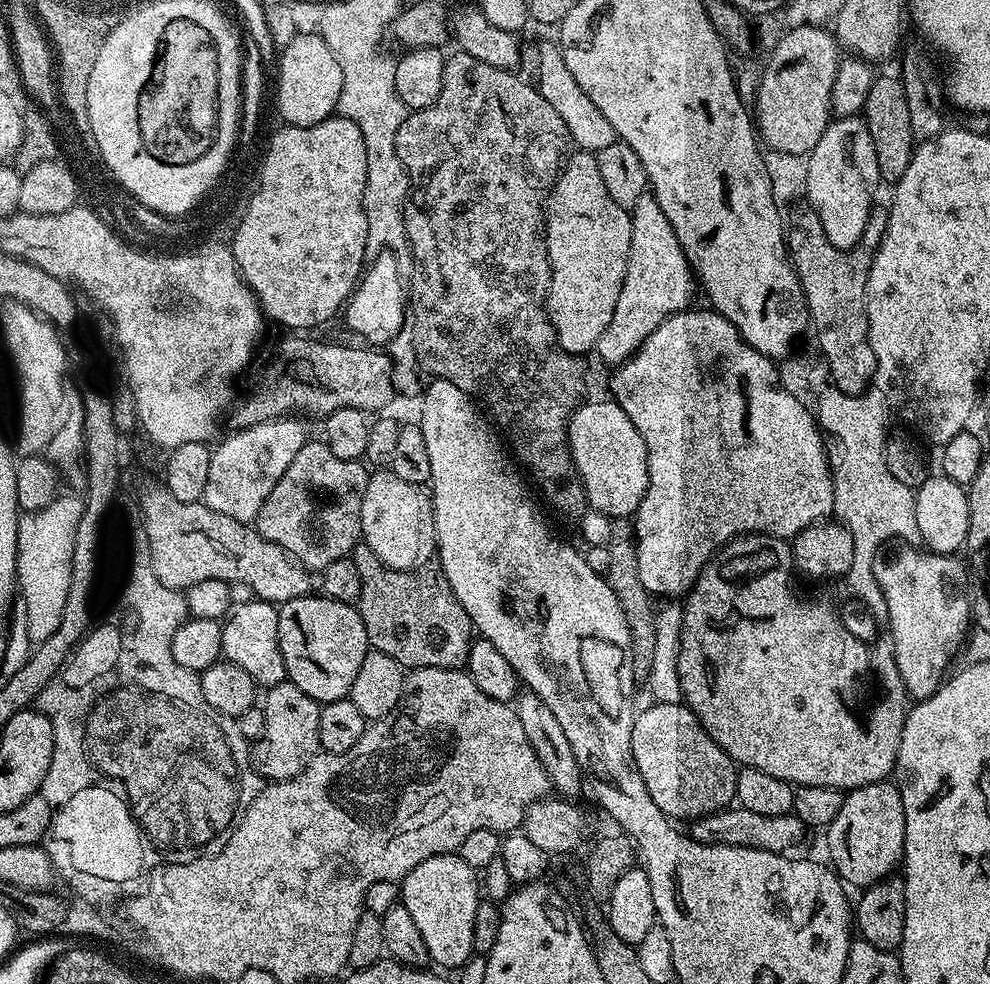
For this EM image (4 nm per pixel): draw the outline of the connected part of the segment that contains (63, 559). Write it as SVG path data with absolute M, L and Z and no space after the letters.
M59 495L36 511L21 515L16 530L16 584L18 600L25 610L26 634L33 646L46 642L62 626L66 600L74 573L75 535L85 501L79 495Z

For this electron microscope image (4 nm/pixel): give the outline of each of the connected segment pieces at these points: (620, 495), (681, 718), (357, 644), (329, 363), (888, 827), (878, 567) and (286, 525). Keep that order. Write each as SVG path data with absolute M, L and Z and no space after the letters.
M590 400L581 403L568 419L568 450L576 463L576 475L580 477L580 484L584 487L584 499L587 507L593 512L601 512L609 518L631 517L638 510L648 489L646 442L642 442L638 426L634 426L634 422L626 418L626 410L622 410L622 406L618 406L615 400Z
M687 704L649 705L633 715L632 753L654 806L676 822L691 822L711 812L723 812L736 799L737 765L706 734Z
M309 594L279 605L278 642L282 662L286 662L287 679L321 706L343 700L351 693L362 658L370 651L359 611L351 604L331 600L323 594Z
M284 334L281 340L265 343L259 349L248 397L227 413L229 429L249 428L263 420L293 414L323 418L343 408L353 408L365 414L376 414L383 409L380 407L384 404L384 392L392 392L394 388L387 351L376 346L351 348L348 344L323 344L304 336L307 335Z
M881 782L853 788L845 795L838 818L834 818L826 829L831 867L845 885L857 884L860 890L886 880L901 867L905 834L904 807L895 783Z
M910 542L885 543L874 554L872 569L884 595L896 672L904 683L901 684L903 691L913 701L918 701L940 689L952 655L959 648L961 651L970 631L972 602L967 591L948 592L948 580L965 579L966 576L966 564L959 555L927 550L916 552L915 548Z
M322 442L306 443L294 454L294 462L290 462L274 490L270 490L262 510L256 515L254 527L262 538L278 545L301 568L319 570L330 566L330 562L349 555L361 539L360 511L369 475L369 469L360 460L337 458Z

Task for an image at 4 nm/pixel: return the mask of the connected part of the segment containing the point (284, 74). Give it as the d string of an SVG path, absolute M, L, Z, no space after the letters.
M304 30L296 34L292 41L282 48L278 56L280 73L276 76L276 108L285 125L314 126L318 122L327 120L336 112L338 94L342 94L342 66L338 66L338 58L334 58L334 50L322 42L320 36Z

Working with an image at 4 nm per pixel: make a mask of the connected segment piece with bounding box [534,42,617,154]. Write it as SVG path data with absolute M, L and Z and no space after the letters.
M557 43L544 44L539 48L534 82L539 93L561 115L562 122L566 123L569 139L577 149L595 154L612 145L617 139L616 131L602 114L602 110L594 105L594 102L582 90L582 86L579 86L574 76L570 74Z

